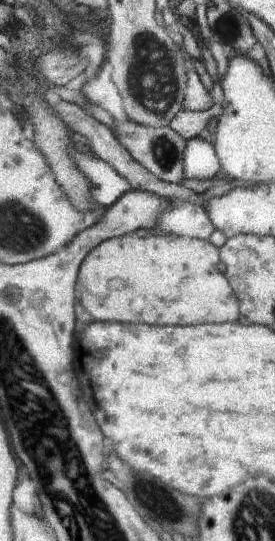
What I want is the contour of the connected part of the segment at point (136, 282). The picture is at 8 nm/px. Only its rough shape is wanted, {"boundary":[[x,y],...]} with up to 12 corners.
{"boundary":[[112,237],[75,292],[95,321],[231,323],[219,248]]}

